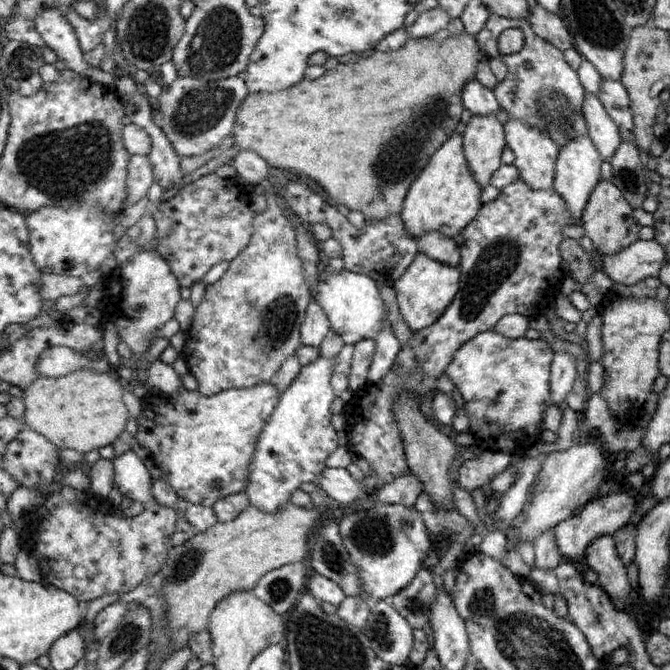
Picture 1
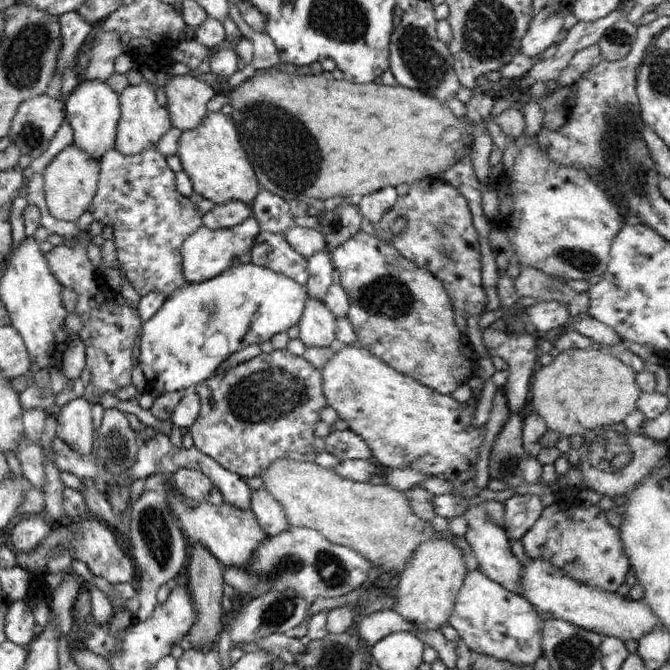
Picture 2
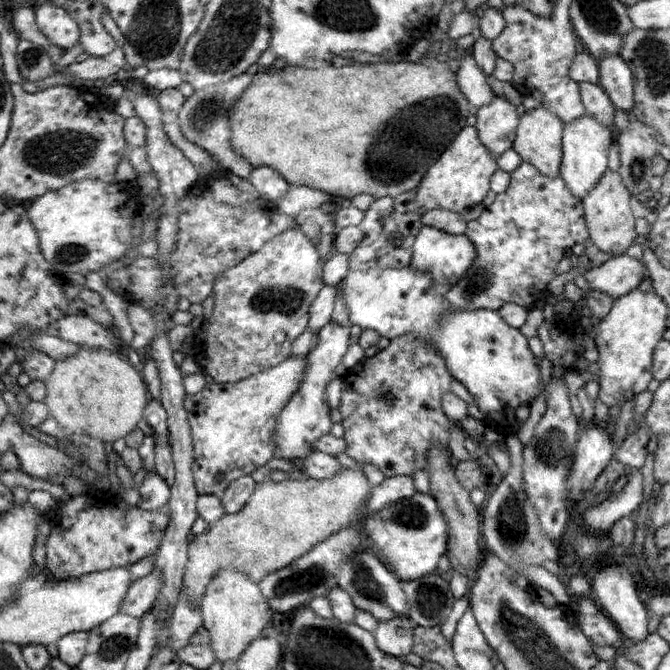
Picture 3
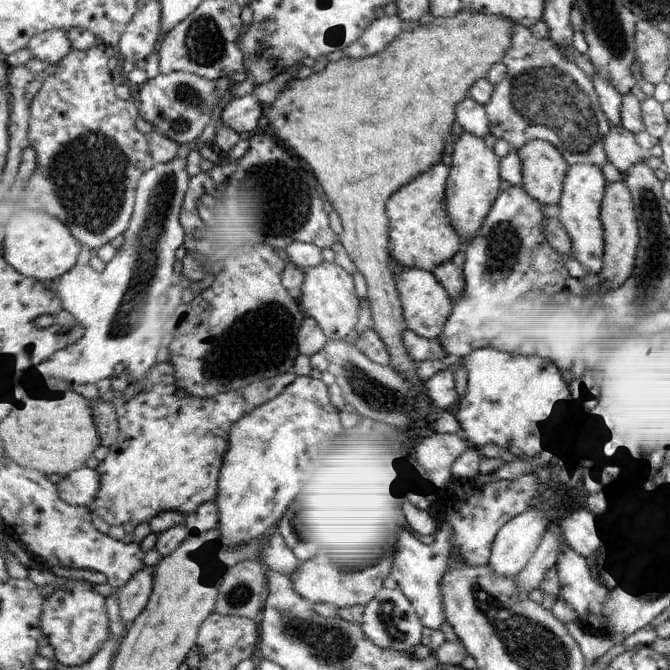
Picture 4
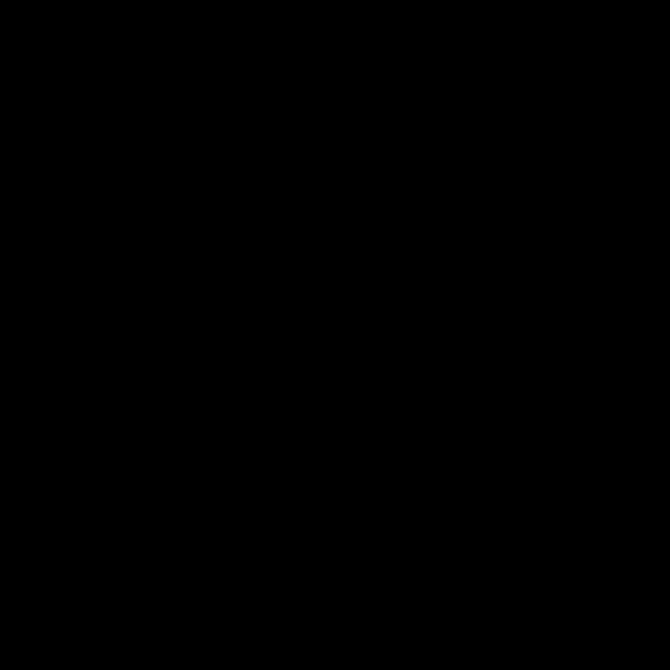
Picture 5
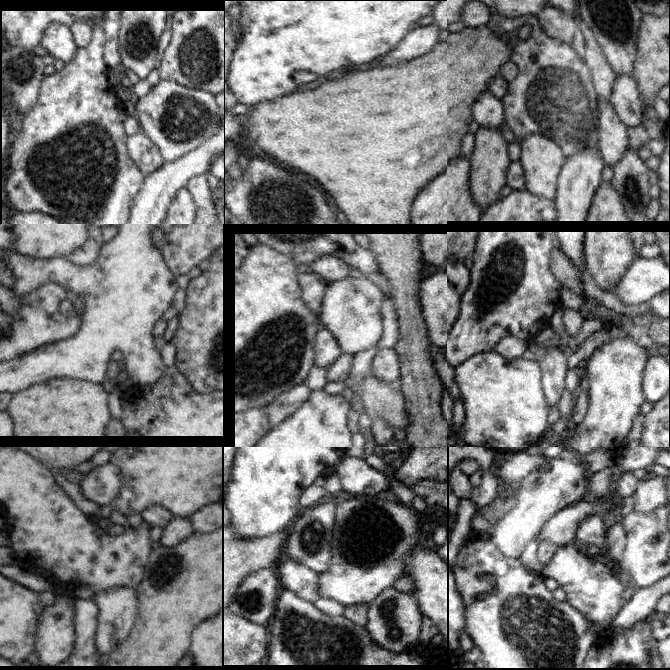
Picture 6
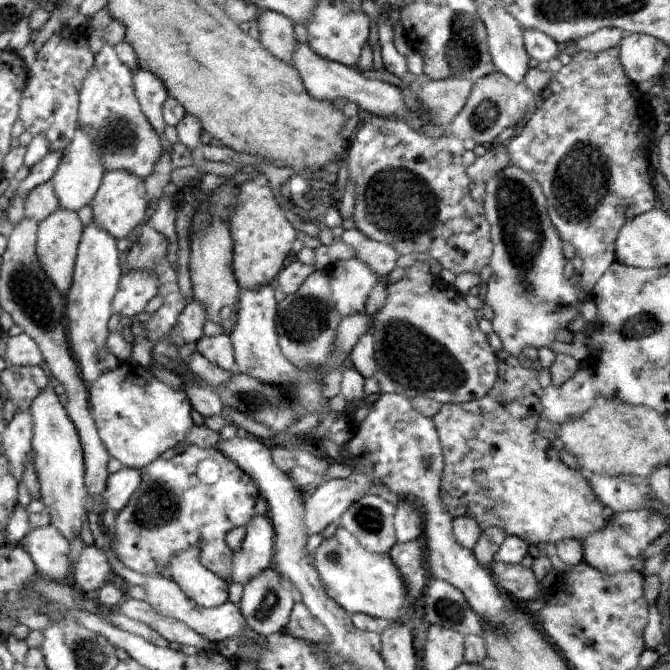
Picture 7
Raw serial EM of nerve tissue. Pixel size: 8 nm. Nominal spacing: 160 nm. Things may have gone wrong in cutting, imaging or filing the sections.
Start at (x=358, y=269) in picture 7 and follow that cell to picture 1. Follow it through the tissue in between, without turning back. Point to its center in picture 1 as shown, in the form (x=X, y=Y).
(x=351, y=302)

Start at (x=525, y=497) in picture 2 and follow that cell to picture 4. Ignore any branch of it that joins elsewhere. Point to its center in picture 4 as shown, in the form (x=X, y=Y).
(x=77, y=489)

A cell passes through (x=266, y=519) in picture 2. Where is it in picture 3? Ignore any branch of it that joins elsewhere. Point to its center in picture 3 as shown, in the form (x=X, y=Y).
(x=396, y=488)

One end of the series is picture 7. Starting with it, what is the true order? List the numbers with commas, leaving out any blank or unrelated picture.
7, 4, 6, 1, 3, 2

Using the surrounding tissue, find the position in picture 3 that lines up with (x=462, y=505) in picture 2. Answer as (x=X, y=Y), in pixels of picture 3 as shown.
(x=213, y=500)

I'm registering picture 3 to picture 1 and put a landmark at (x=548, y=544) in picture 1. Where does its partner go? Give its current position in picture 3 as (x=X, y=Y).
(x=546, y=543)

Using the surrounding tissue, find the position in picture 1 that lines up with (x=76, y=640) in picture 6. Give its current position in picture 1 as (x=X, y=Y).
(x=89, y=644)

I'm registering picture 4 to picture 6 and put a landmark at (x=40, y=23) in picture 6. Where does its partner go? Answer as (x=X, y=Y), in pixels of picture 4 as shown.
(x=41, y=23)

